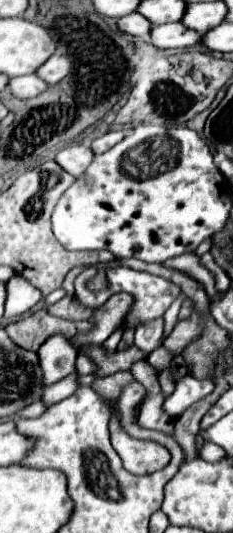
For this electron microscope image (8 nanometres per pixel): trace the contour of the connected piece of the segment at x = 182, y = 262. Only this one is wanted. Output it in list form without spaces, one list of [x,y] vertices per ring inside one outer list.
[[[191,252],[181,254],[181,256],[171,258],[169,262],[165,262],[165,266],[175,268],[175,270],[181,270],[181,272],[185,272],[185,274],[193,276],[195,280],[199,280],[199,282],[203,284],[203,288],[205,288],[205,292],[207,292],[209,296],[213,296],[213,294],[217,292],[217,290],[215,290],[215,280],[213,280],[211,272],[209,272],[209,270],[205,270],[205,268],[201,266],[201,262],[199,262],[199,258],[197,258],[195,254],[191,254]]]

